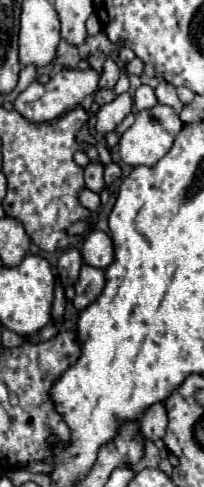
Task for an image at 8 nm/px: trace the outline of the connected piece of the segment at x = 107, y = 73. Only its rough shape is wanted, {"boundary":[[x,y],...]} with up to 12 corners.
{"boundary":[[113,59],[101,71],[101,89],[113,89],[121,71]]}

